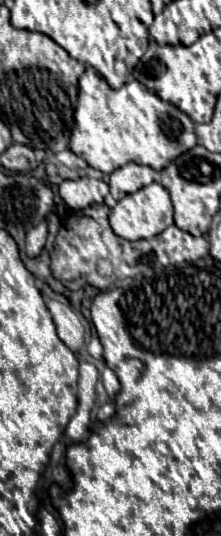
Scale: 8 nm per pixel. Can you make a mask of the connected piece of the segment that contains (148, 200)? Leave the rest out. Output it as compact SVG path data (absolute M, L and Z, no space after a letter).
M159 183L145 185L139 191L125 195L121 201L117 201L115 207L111 207L109 223L111 223L113 233L127 239L127 241L151 239L151 237L159 235L165 227L173 225L173 205L171 205L169 193Z

